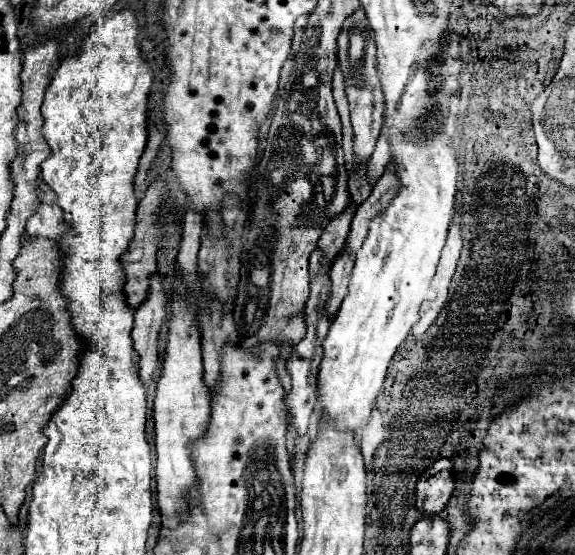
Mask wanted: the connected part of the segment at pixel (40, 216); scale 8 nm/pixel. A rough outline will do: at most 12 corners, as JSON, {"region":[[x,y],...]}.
{"region":[[39,203],[29,237],[57,239],[67,229],[61,207]]}

